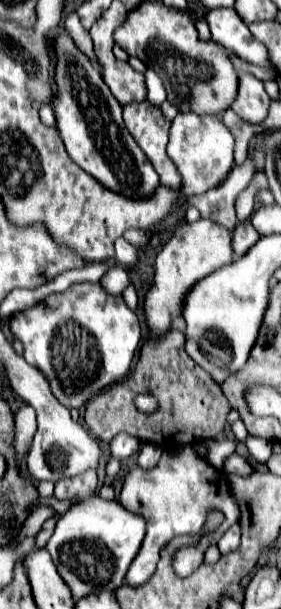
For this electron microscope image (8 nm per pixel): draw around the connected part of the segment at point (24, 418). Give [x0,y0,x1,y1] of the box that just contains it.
[16,405,36,461]

